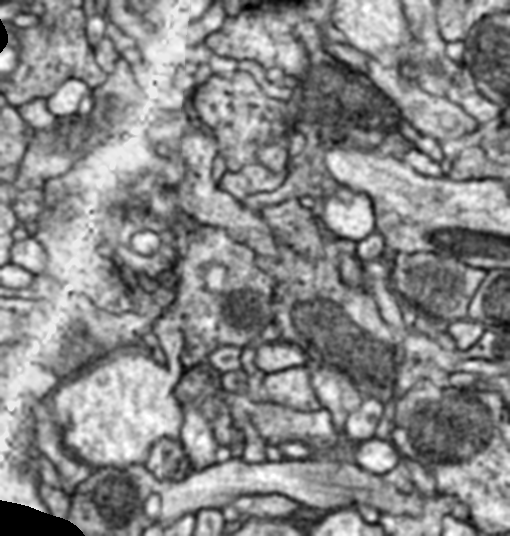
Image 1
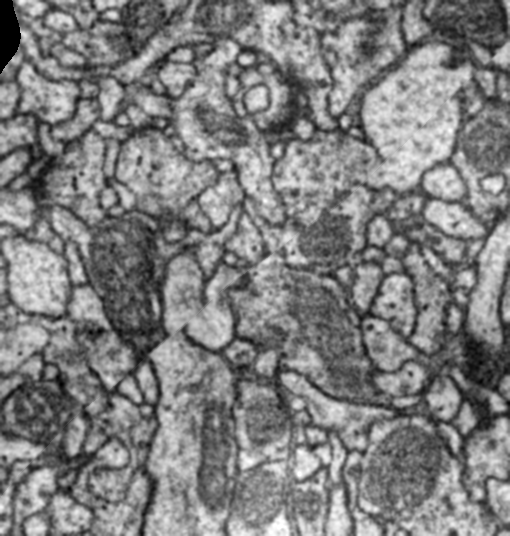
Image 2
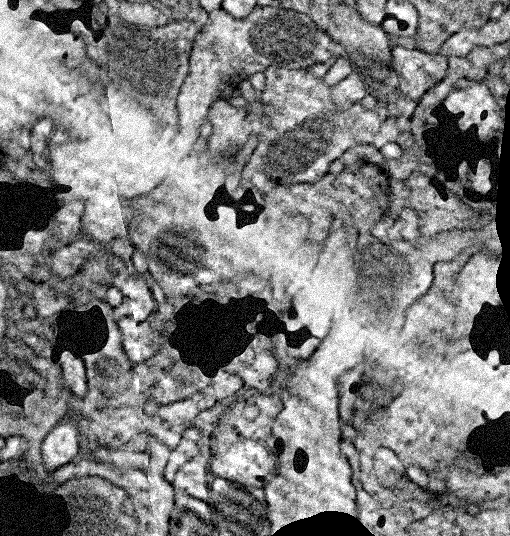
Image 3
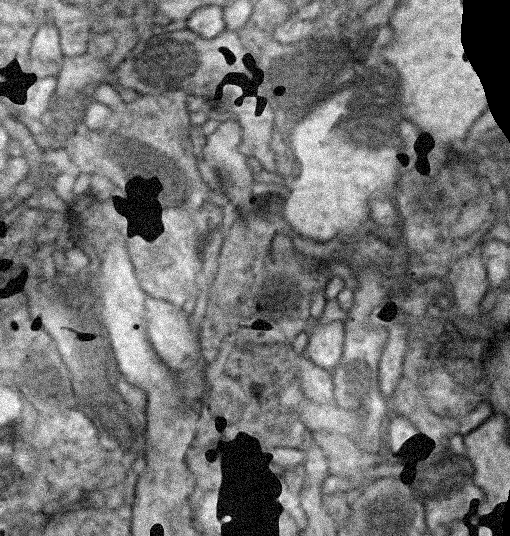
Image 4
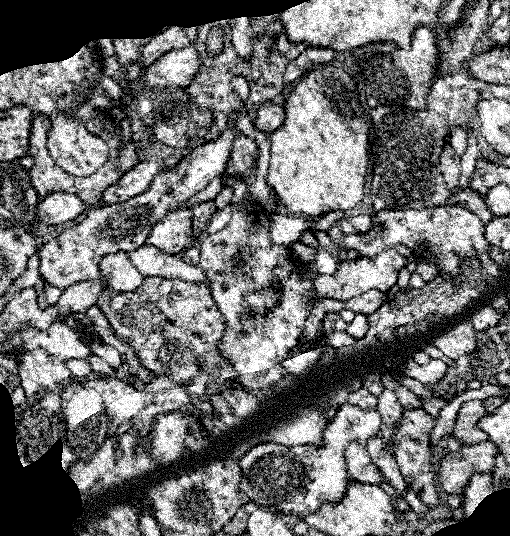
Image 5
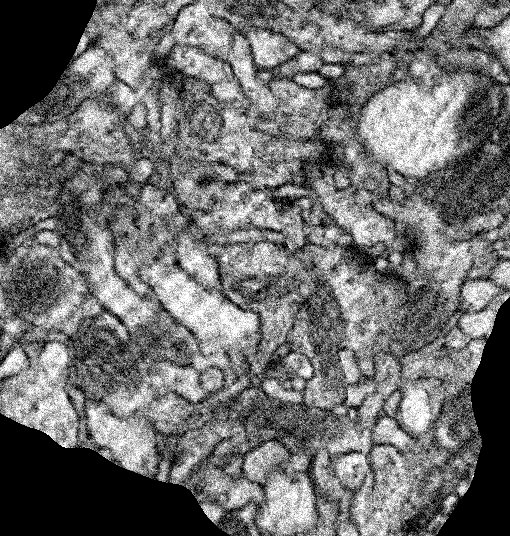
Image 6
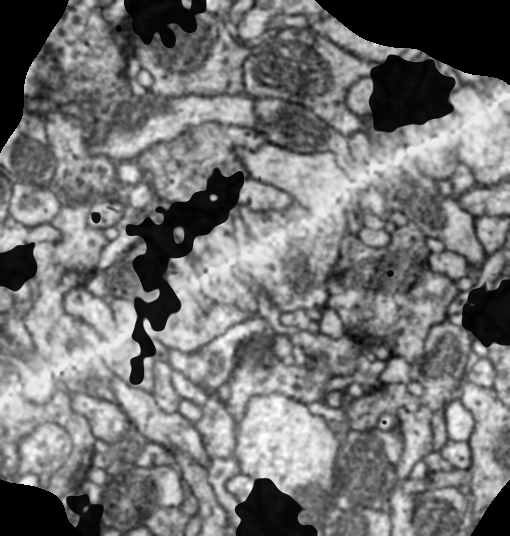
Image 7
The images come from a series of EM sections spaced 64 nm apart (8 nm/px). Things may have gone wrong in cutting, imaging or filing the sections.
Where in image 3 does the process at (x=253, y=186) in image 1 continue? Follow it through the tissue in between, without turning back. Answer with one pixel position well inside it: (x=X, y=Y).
(x=294, y=231)

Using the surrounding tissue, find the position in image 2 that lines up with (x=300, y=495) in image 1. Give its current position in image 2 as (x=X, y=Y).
(x=497, y=335)

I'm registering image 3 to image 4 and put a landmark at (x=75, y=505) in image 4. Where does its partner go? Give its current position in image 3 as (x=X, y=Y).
(x=412, y=485)

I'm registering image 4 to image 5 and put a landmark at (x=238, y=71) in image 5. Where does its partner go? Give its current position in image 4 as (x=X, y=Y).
(x=435, y=213)

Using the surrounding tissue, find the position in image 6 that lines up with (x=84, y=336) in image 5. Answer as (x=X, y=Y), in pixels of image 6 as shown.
(x=152, y=83)

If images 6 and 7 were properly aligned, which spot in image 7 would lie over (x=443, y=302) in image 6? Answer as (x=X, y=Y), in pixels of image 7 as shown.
(x=443, y=382)

